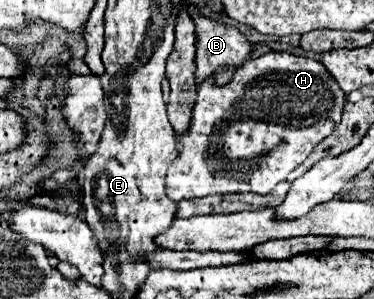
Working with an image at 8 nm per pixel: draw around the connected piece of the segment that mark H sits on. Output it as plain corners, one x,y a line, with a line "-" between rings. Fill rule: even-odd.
268,52
248,60
234,72
232,82
226,86
212,86
212,82
206,80
196,96
192,122
178,138
178,156
166,174
168,198
180,202
208,194
268,194
334,130
340,122
344,102
346,96
340,86
318,60
288,52

